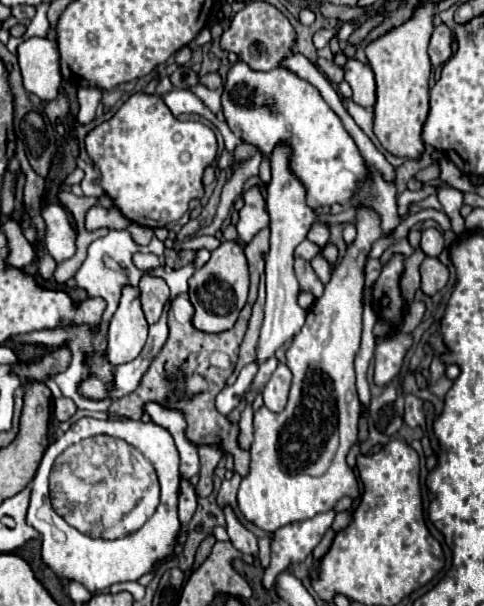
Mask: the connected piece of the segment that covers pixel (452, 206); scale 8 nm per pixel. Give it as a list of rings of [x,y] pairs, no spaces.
[[[441,188],[437,192],[439,202],[443,204],[443,212],[451,218],[453,232],[461,234],[465,231],[464,218],[460,215],[460,208],[463,205],[463,192],[457,188]]]

